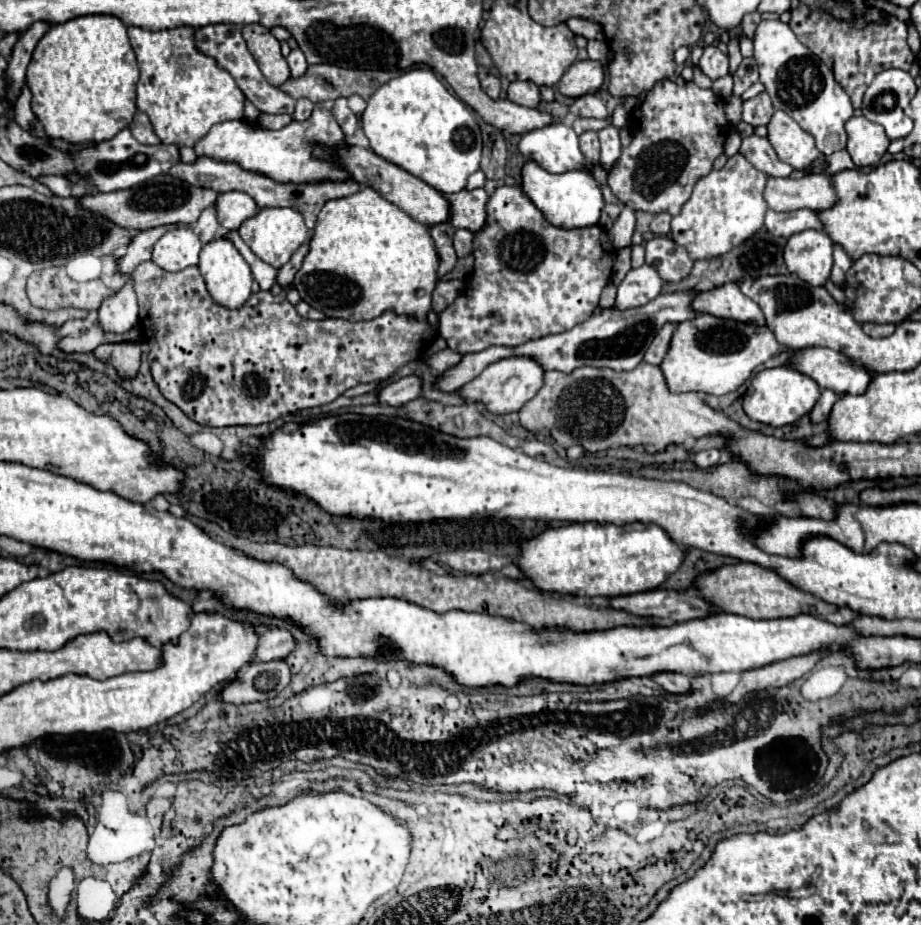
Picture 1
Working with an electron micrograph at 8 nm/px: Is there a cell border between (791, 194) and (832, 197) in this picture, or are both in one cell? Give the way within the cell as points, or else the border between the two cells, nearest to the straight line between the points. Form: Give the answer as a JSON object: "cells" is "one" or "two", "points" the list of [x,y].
{"cells":"one","points":[[792,189]]}

